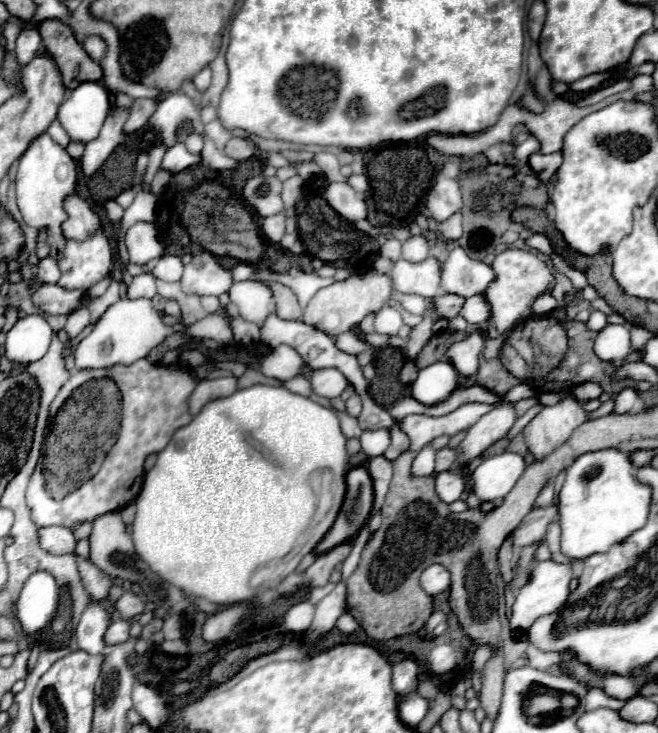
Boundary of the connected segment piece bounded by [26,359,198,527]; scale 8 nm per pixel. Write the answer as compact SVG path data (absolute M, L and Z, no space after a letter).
M138 359L132 365L114 365L108 369L100 369L98 375L110 377L116 383L122 397L120 403L122 417L116 443L104 457L98 473L62 499L54 499L46 491L42 463L38 463L38 467L30 477L26 493L32 521L38 527L52 527L52 525L74 527L84 521L96 521L98 517L102 517L102 513L120 511L122 507L132 503L138 497L144 483L146 457L150 453L162 451L172 439L172 435L192 421L192 415L188 417L188 377L190 377L190 395L198 385L198 379L194 377L192 371L188 371L182 365L158 365L158 385L156 385L156 365L150 363L148 359Z

